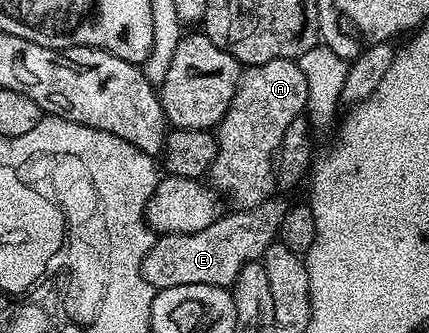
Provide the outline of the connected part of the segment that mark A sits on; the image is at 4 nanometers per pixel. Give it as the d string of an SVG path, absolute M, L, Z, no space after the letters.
M280 58L279 60L271 60L267 64L259 64L258 66L250 66L237 79L237 91L231 100L231 104L227 108L227 112L223 115L220 122L215 127L215 137L217 139L217 155L213 167L209 170L208 177L213 178L212 185L216 187L222 195L225 194L234 202L234 207L250 210L259 204L263 204L267 199L274 197L275 194L275 159L277 150L281 147L283 140L283 132L287 132L287 124L291 124L291 120L302 117L303 111L309 105L309 93L307 92L307 80L303 76L300 65L294 59Z

